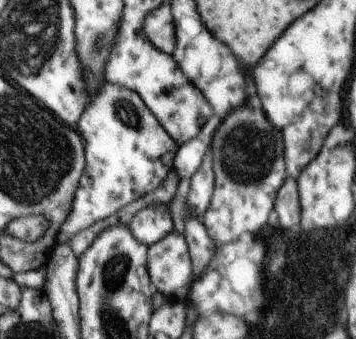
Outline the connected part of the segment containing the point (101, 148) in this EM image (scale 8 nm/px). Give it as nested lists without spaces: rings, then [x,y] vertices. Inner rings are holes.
[[[107,80],[103,81],[98,91],[94,92],[75,128],[84,140],[86,167],[72,200],[72,209],[58,232],[59,242],[67,244],[70,238],[80,230],[111,216],[123,205],[155,190],[171,172],[179,147],[137,92]]]

